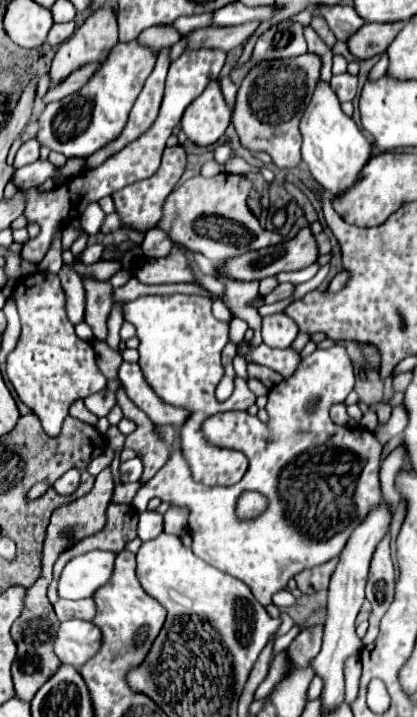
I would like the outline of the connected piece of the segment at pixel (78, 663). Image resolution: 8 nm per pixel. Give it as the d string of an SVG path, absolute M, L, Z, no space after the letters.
M64 621L58 627L54 653L62 663L74 665L80 669L84 661L94 657L94 653L100 649L100 629L92 625L90 621Z

